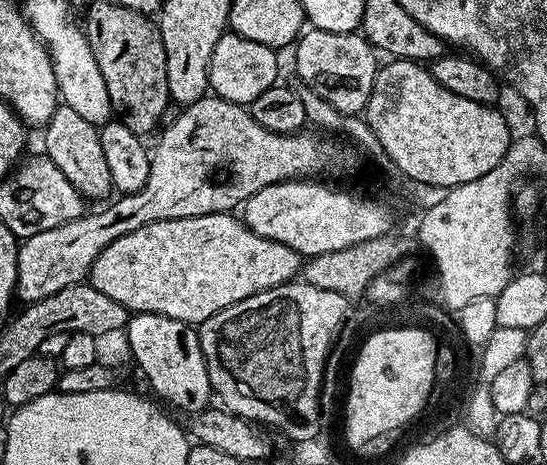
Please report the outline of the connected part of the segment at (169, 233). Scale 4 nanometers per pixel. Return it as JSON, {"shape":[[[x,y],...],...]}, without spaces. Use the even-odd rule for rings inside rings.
{"shape":[[[210,213],[149,223],[145,227],[137,227],[137,231],[129,231],[129,235],[121,235],[121,239],[113,239],[113,243],[109,243],[109,247],[105,247],[91,265],[89,284],[123,304],[132,314],[156,313],[198,327],[205,319],[217,315],[217,311],[233,303],[241,303],[241,299],[249,299],[249,295],[296,280],[303,262],[304,258],[293,251],[293,247],[285,247],[285,243],[257,235],[238,216]]]}

